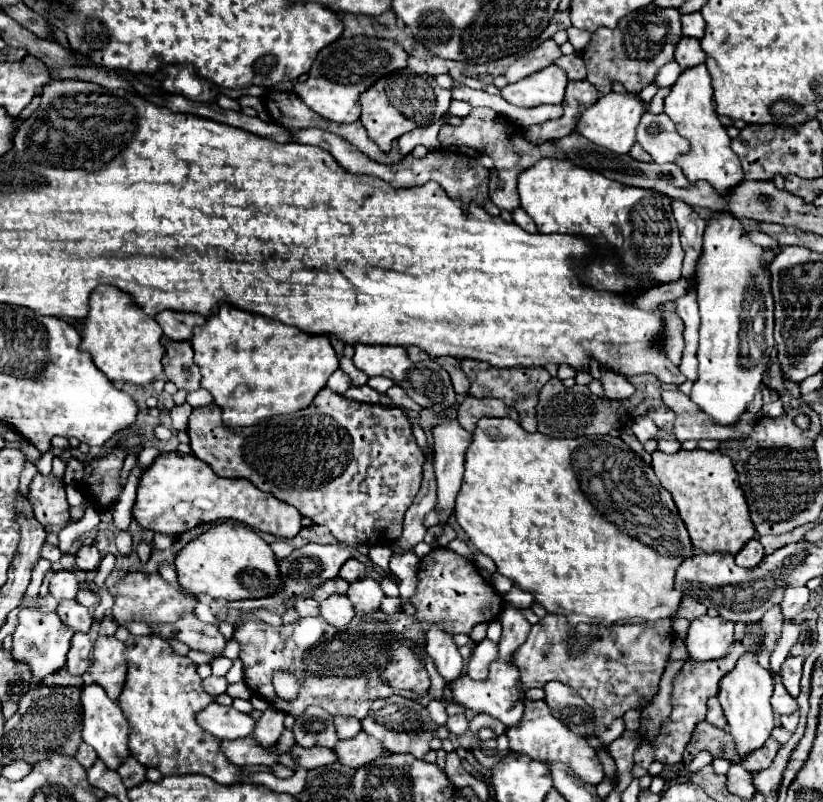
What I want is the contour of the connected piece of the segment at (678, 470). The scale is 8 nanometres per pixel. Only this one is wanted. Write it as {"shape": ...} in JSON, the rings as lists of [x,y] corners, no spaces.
{"shape":[[[656,449],[652,453],[652,467],[662,487],[672,493],[672,499],[686,523],[692,547],[696,551],[736,555],[744,547],[744,543],[754,537],[748,505],[728,455],[702,449],[678,451],[668,455]]]}

